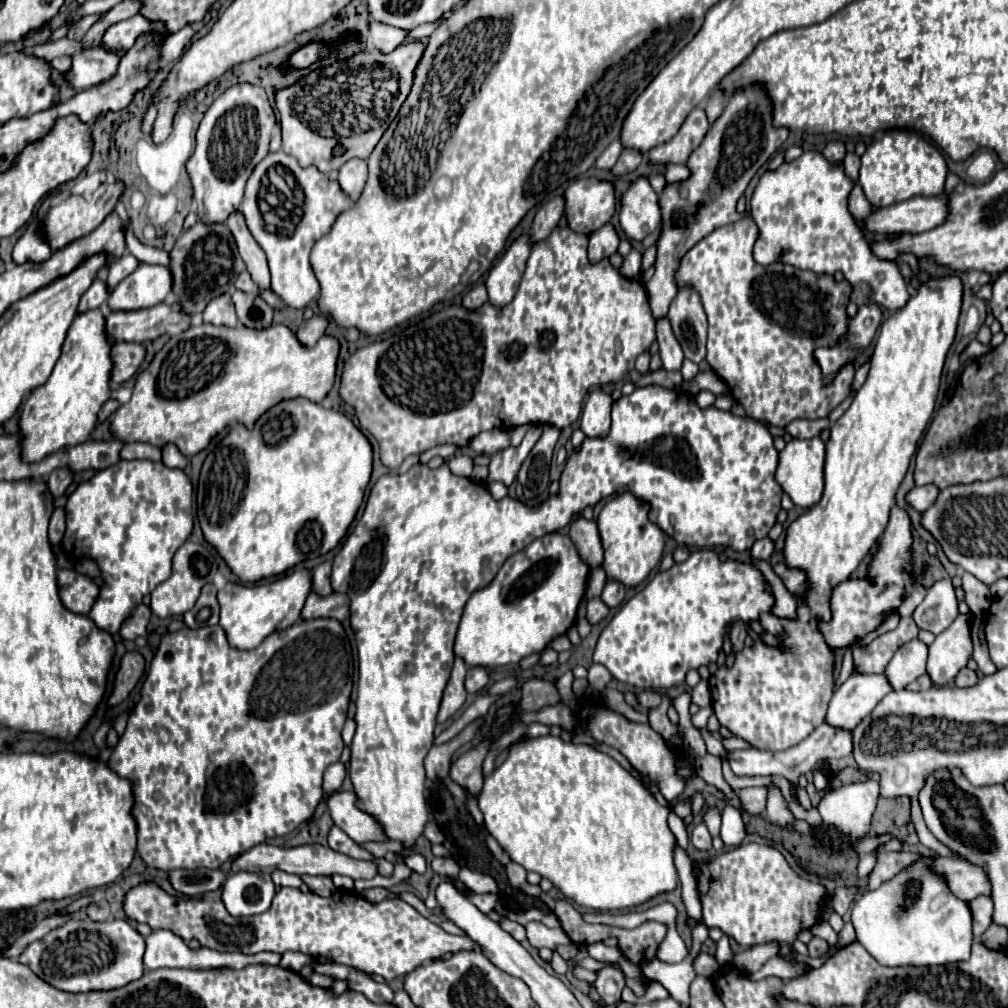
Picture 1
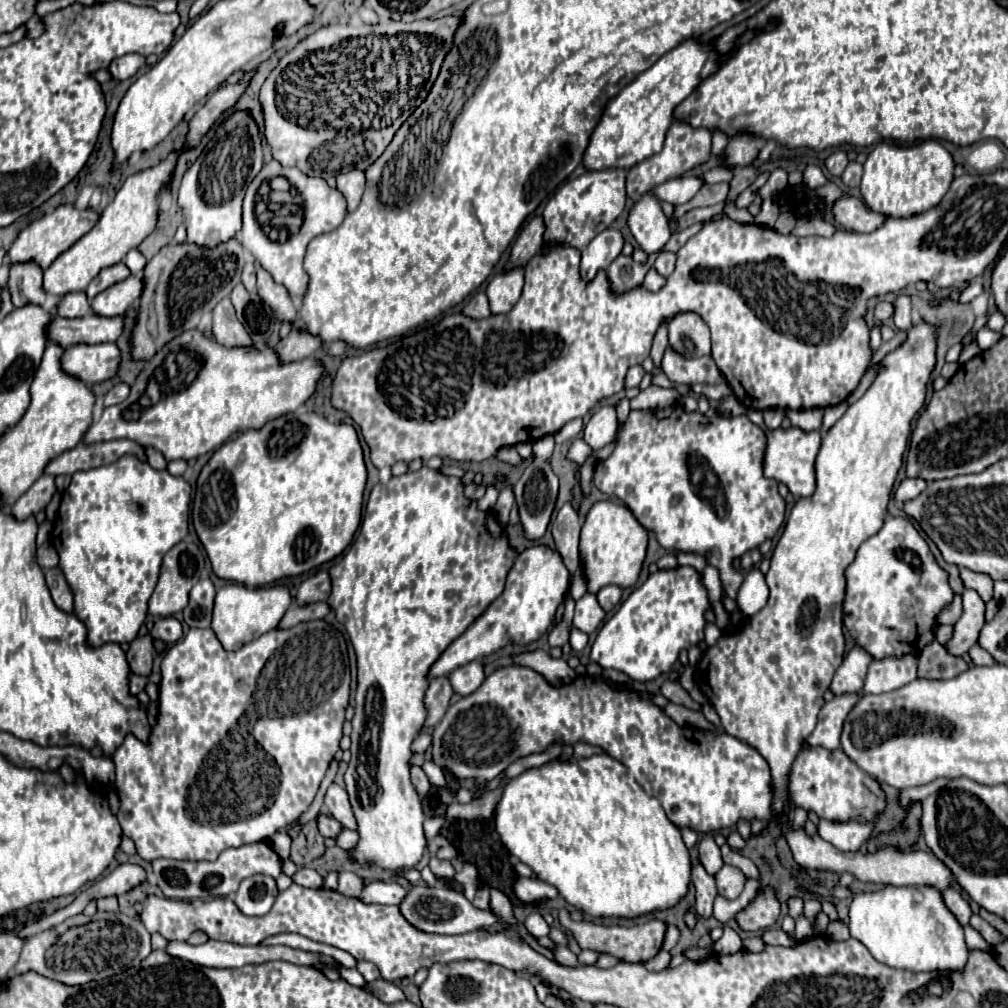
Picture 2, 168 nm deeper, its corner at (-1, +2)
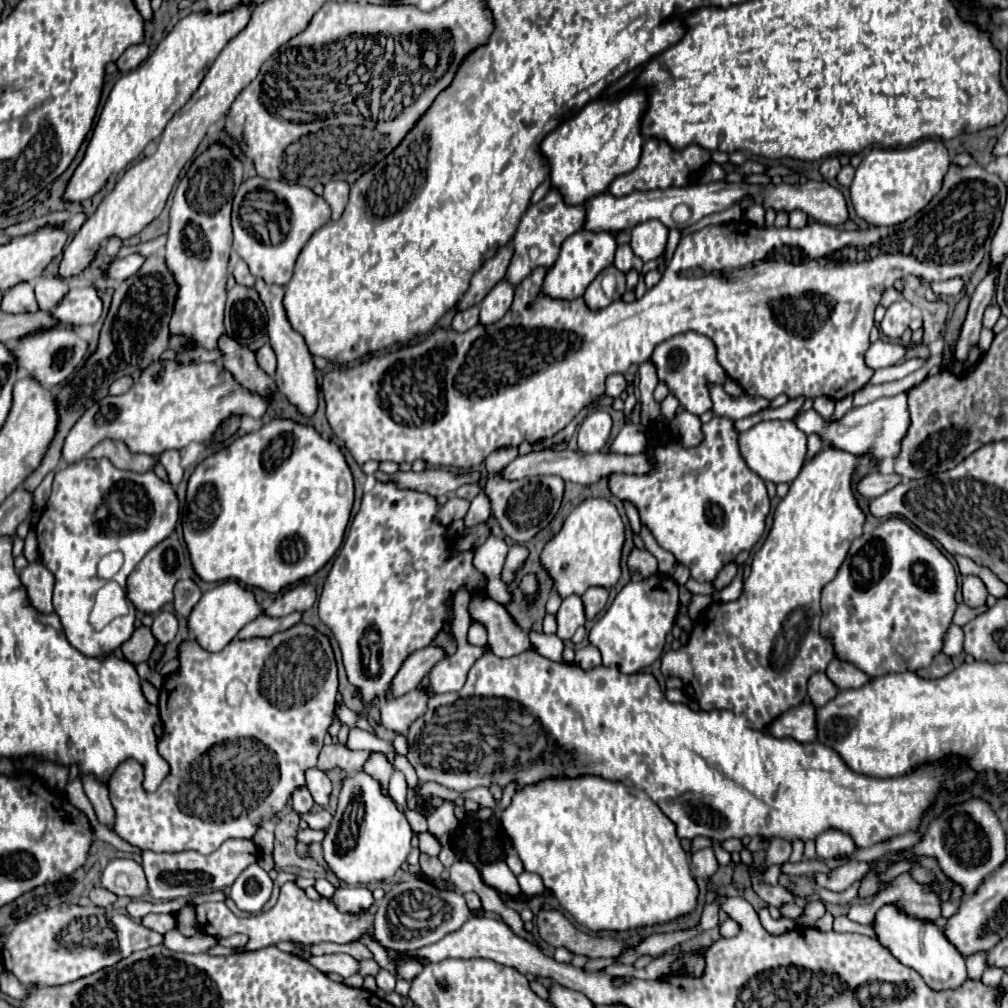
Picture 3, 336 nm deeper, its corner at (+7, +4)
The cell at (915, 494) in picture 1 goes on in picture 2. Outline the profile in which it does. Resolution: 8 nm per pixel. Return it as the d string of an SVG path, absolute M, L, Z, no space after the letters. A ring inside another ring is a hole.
M904 478L894 492L894 502L902 504L906 500L916 498L916 494L920 494L920 490L924 490L924 486L926 486L926 482L922 478Z

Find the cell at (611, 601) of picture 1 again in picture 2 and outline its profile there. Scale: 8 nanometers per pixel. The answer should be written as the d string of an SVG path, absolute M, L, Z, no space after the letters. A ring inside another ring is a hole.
M604 586L598 594L596 594L596 598L598 598L598 604L602 606L602 610L604 612L610 612L618 602L620 602L620 598L622 598L622 590L618 588L618 586Z

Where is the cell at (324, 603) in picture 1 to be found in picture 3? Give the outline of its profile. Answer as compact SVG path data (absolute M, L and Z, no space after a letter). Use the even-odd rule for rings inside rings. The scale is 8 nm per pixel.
M292 612L288 616L282 616L282 618L272 618L272 616L260 616L256 618L254 622L250 622L248 626L244 626L238 634L238 638L254 638L254 636L262 636L262 638L268 638L276 632L282 632L282 630L288 630L290 626L302 622L302 612Z

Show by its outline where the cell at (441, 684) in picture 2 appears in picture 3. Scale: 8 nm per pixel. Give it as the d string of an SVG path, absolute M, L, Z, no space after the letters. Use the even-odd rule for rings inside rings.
M420 688L396 698L388 700L380 706L382 726L388 730L394 730L396 734L406 734L412 726L412 720L418 720L424 716L424 708L428 706L428 694Z

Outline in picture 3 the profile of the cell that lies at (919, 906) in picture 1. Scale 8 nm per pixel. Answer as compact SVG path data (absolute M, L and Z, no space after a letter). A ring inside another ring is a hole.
M884 904L880 910L876 910L872 930L874 930L878 942L884 948L888 948L888 952L892 952L892 956L896 956L896 960L900 960L900 964L920 972L920 976L926 980L926 984L932 990L958 988L968 978L964 956L960 956L960 952L956 952L956 948L952 948L952 942L944 936L944 930L930 920L914 918L914 916L902 912L902 908L898 904Z

